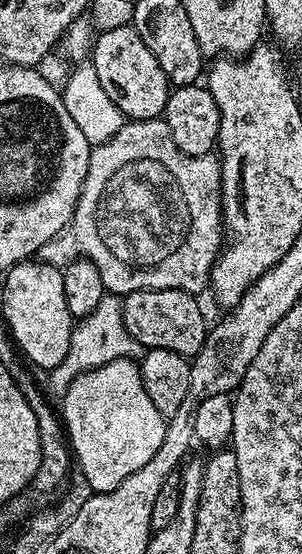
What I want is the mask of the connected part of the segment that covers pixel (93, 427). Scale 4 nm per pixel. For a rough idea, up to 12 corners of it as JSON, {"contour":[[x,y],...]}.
{"contour":[[140,366],[77,372],[62,424],[105,493],[146,467],[169,426]]}

